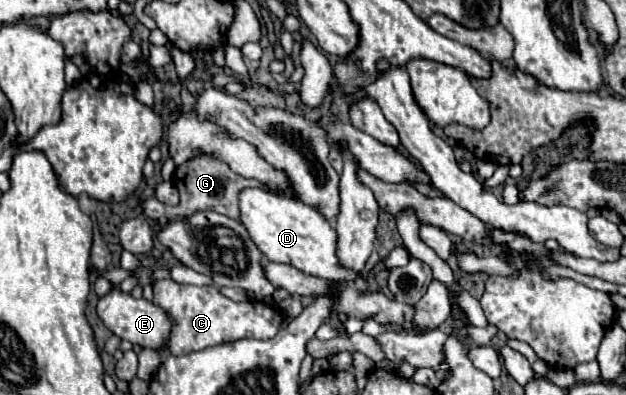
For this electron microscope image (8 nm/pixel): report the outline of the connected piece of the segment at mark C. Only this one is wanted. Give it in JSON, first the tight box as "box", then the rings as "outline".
{"box":[153,279,281,355],"outline":[[[163,279],[153,283],[153,303],[167,309],[173,321],[169,351],[173,355],[185,355],[191,351],[201,351],[205,347],[215,347],[221,343],[231,343],[239,339],[271,339],[277,335],[281,327],[281,311],[271,309],[261,301],[231,301],[221,295],[215,285],[181,285],[171,279]]]}

